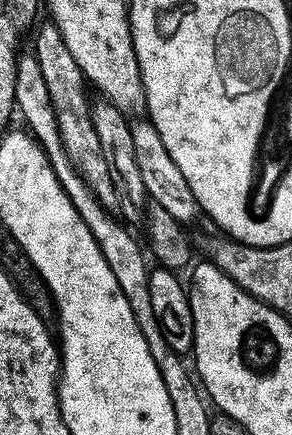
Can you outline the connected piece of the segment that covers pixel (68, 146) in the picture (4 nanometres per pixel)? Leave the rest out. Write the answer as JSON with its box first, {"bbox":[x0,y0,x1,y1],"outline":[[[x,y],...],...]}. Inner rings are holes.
{"bbox":[34,20,121,213],"outline":[[[50,20],[46,21],[46,24],[42,24],[39,25],[41,28],[36,36],[34,55],[41,66],[41,74],[44,75],[48,94],[51,95],[52,104],[56,109],[64,148],[72,159],[73,165],[80,171],[81,177],[96,194],[96,198],[100,199],[101,204],[109,212],[117,213],[121,209],[121,200],[115,188],[111,167],[108,166],[108,160],[104,155],[103,148],[101,148],[100,136],[96,132],[92,100],[89,100],[86,92],[88,82],[76,64],[67,43],[64,42],[59,28]]]}

